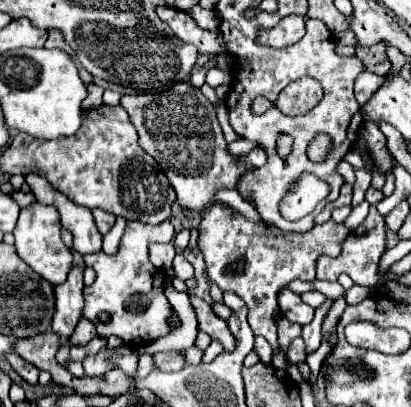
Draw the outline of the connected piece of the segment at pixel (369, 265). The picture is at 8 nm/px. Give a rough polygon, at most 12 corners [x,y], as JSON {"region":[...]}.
{"region":[[370,207],[336,259],[320,259],[320,281],[348,273],[376,287],[386,251],[384,218]]}

